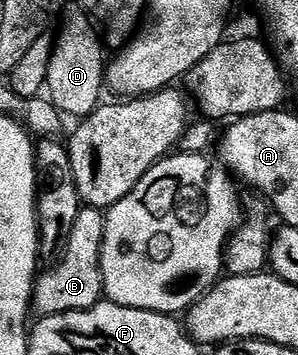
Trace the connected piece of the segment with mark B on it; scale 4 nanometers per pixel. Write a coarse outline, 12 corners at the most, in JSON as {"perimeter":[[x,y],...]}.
{"perimeter":[[81,206],[59,263],[32,288],[37,316],[104,295],[105,212]]}

